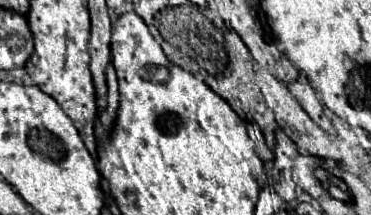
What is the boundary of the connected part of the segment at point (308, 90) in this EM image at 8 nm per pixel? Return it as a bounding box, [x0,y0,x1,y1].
[288,81,334,133]

